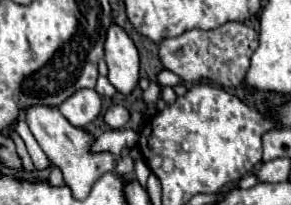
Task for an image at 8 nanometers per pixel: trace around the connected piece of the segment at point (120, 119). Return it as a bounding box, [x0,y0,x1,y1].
[105,106,129,128]

